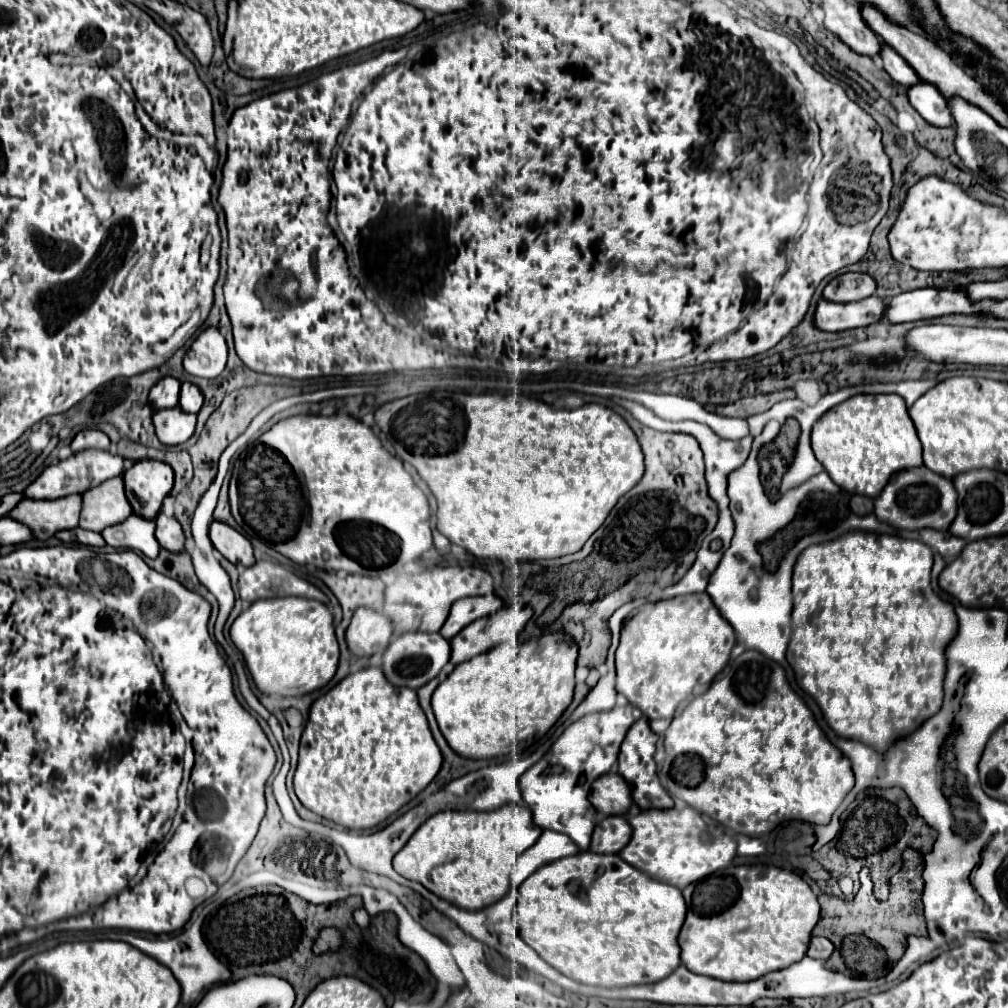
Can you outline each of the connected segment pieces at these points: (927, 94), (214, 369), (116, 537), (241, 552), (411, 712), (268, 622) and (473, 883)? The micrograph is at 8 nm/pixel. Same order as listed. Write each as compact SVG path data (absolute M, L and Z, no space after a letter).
M917 82L913 84L909 90L909 102L911 106L933 126L951 126L951 114L947 108L947 102L943 98L943 94L939 94L939 90L935 90L935 86L931 86L929 82Z
M217 328L201 332L183 358L183 366L191 376L213 380L227 364L227 344Z
M133 514L121 524L109 526L101 532L105 542L113 548L127 548L141 552L147 558L157 558L159 554L159 542L155 538L155 522L139 518Z
M215 520L215 522L211 522L209 538L211 538L213 546L215 546L231 564L251 566L251 564L255 562L251 542L249 542L243 534L239 534L235 528L231 528L231 526Z
M363 668L343 678L311 706L295 770L295 794L315 814L351 830L367 830L415 798L439 772L441 752L435 744L415 690L391 686L381 668Z
M309 598L257 600L231 624L231 640L241 650L253 682L263 694L303 696L315 692L335 676L339 644L327 606Z
M505 804L503 808L491 812L457 812L445 810L427 818L409 842L395 854L393 868L409 878L423 884L429 892L445 898L447 902L463 910L481 910L495 904L509 890L509 874L517 862L517 856L531 848L541 836L541 828L533 824L531 810L525 804Z

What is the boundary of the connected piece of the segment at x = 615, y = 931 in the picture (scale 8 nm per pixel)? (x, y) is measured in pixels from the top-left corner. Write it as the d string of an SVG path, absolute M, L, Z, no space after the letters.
M579 852L575 856L569 858L561 858L559 862L551 862L539 870L535 870L535 874L531 874L521 886L519 886L519 902L517 902L517 922L519 922L519 932L521 938L553 968L557 968L561 974L565 974L567 978L581 982L581 984L589 984L589 986L603 986L603 988L619 988L619 986L633 986L633 984L651 984L651 982L659 982L663 976L669 976L679 964L679 944L677 944L677 936L679 930L683 926L685 920L685 900L681 890L677 890L671 884L663 884L659 880L649 878L647 874L639 872L637 868L629 866L625 860L621 860L617 854L615 856L607 856L607 854L593 854L593 852Z

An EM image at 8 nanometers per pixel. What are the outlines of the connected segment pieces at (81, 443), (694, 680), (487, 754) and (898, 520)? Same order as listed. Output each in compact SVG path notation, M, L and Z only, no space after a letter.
M83 430L79 432L73 442L69 444L69 448L77 454L81 450L89 450L89 448L95 448L95 450L109 450L109 438L101 432L101 430Z
M685 594L669 600L647 602L635 610L631 620L621 628L621 644L615 652L617 662L617 692L637 706L649 720L673 718L677 706L687 700L699 682L711 682L727 662L735 644L731 624L719 614L709 594Z
M551 632L523 644L499 644L455 670L433 692L433 712L449 746L465 758L495 758L506 756L521 742L543 736L559 720L573 700L577 644L565 632Z
M927 466L897 472L875 500L875 516L879 520L893 524L895 528L919 530L927 526L935 530L947 530L955 514L957 514L957 492L953 482L941 474L935 474Z

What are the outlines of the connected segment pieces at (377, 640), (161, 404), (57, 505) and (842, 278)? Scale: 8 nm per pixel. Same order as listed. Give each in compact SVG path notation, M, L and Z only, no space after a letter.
M357 608L345 632L347 646L355 656L373 656L389 646L393 634L391 620L371 608Z
M167 376L163 380L159 380L149 394L149 406L157 412L157 410L167 410L167 408L175 408L179 404L179 386L181 382Z
M71 494L71 496L59 498L59 500L29 500L29 498L25 498L23 502L19 502L19 506L15 506L9 512L9 516L27 524L35 532L35 538L47 540L59 530L73 530L73 528L79 526L81 502L83 502L83 498L79 494Z
M845 272L833 278L825 290L823 298L831 302L857 302L873 296L877 290L875 280L863 272Z

